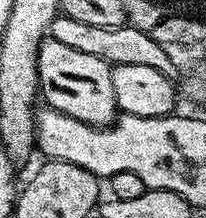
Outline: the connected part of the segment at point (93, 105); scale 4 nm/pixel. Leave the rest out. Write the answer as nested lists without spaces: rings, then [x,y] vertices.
[[[46,39],[38,51],[40,93],[49,106],[78,119],[87,125],[107,127],[117,120],[118,108],[114,93],[113,66],[98,55],[68,47],[53,39]]]

